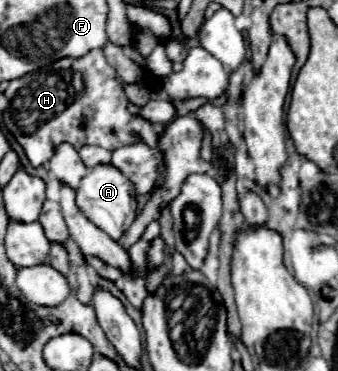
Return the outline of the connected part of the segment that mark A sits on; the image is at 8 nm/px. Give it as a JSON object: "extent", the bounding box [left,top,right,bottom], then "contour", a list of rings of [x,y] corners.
{"extent":[77,164,137,240],"contour":[[[99,164],[89,168],[89,174],[83,178],[77,190],[77,206],[91,222],[105,230],[113,240],[119,240],[137,218],[137,200],[131,180],[121,170],[115,170],[115,166],[111,164]]]}

